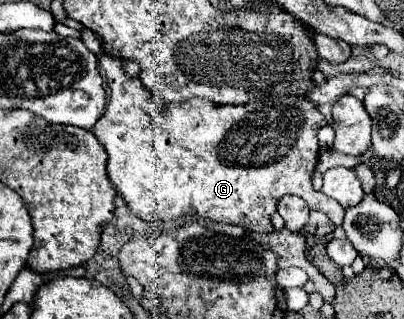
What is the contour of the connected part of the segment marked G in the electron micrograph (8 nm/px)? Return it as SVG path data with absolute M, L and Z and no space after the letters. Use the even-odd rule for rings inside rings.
M103 54L101 68L107 72L111 96L101 120L97 120L93 134L109 154L107 174L119 196L123 196L129 210L143 222L177 222L189 214L207 218L211 222L235 224L257 234L273 232L271 216L285 194L307 196L313 210L325 212L334 226L341 226L345 208L335 200L319 194L311 186L311 176L319 156L317 130L327 122L313 102L299 96L253 100L241 106L215 106L209 100L191 98L183 104L163 104L153 96L139 78L129 78L123 72L121 60Z

